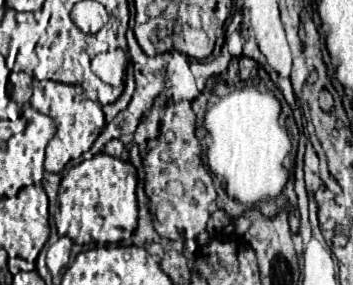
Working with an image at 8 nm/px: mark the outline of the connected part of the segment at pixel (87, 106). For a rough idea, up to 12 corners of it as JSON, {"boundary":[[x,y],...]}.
{"boundary":[[42,80],[30,104],[56,122],[44,169],[62,172],[106,124],[80,86]]}

